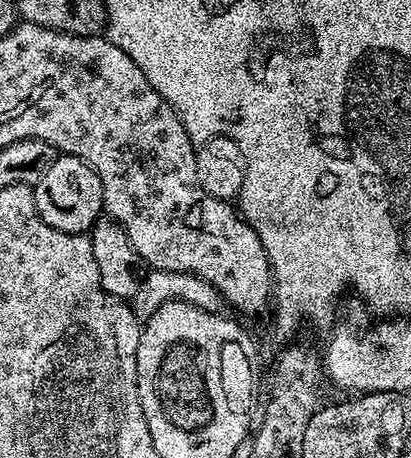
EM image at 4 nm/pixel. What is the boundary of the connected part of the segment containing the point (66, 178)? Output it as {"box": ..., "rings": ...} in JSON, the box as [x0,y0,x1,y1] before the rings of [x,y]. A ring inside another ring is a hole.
{"box":[32,156,104,234],"rings":[[[57,156],[54,163],[37,179],[32,201],[40,218],[63,233],[87,234],[96,224],[104,207],[102,183],[93,169],[78,157]]]}

